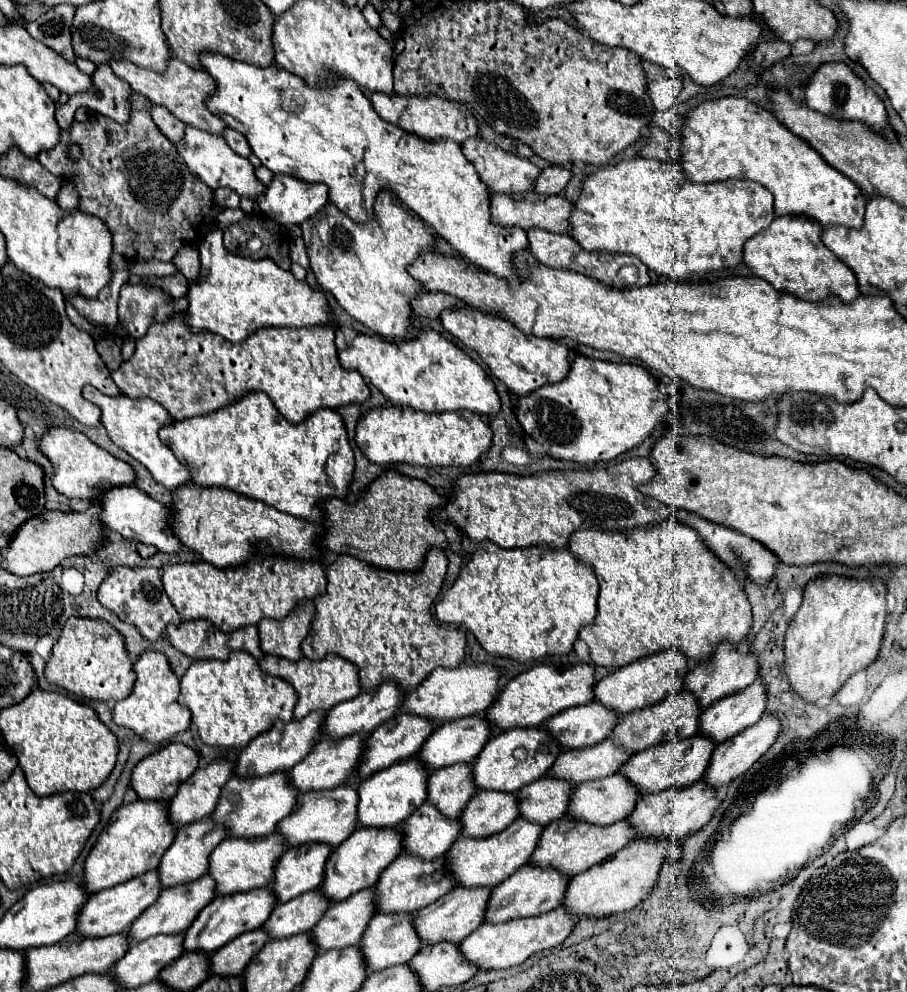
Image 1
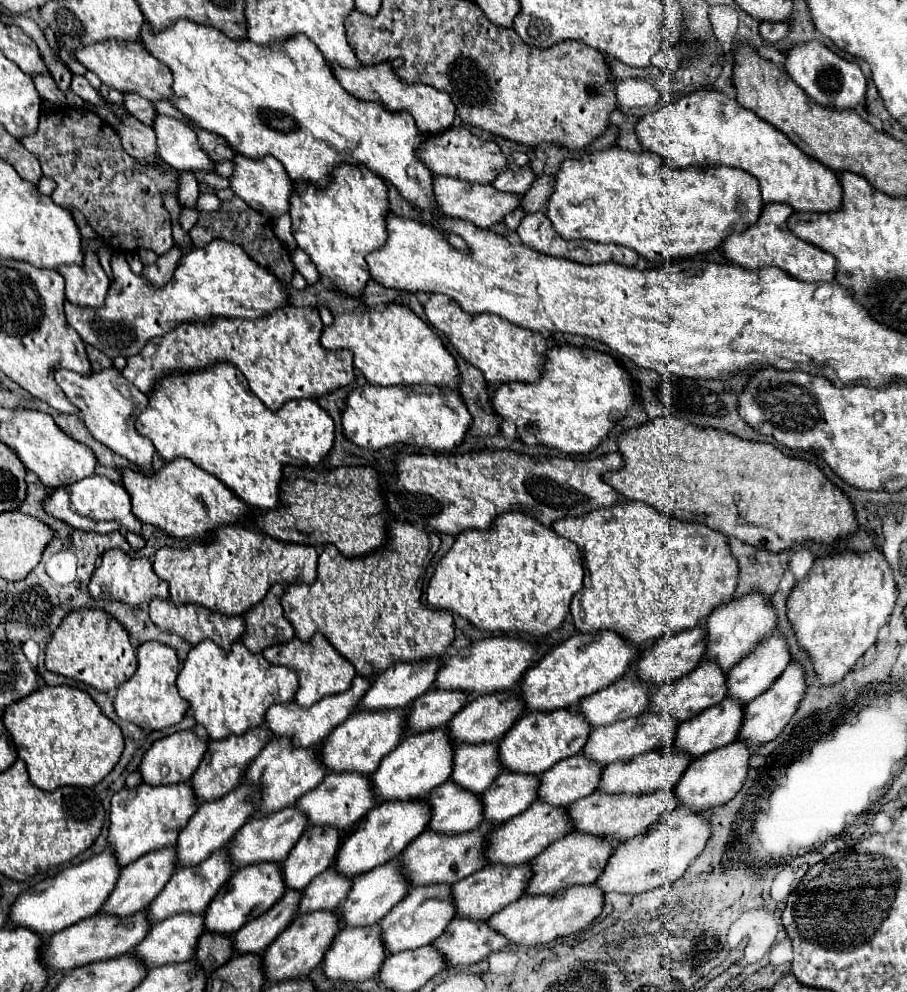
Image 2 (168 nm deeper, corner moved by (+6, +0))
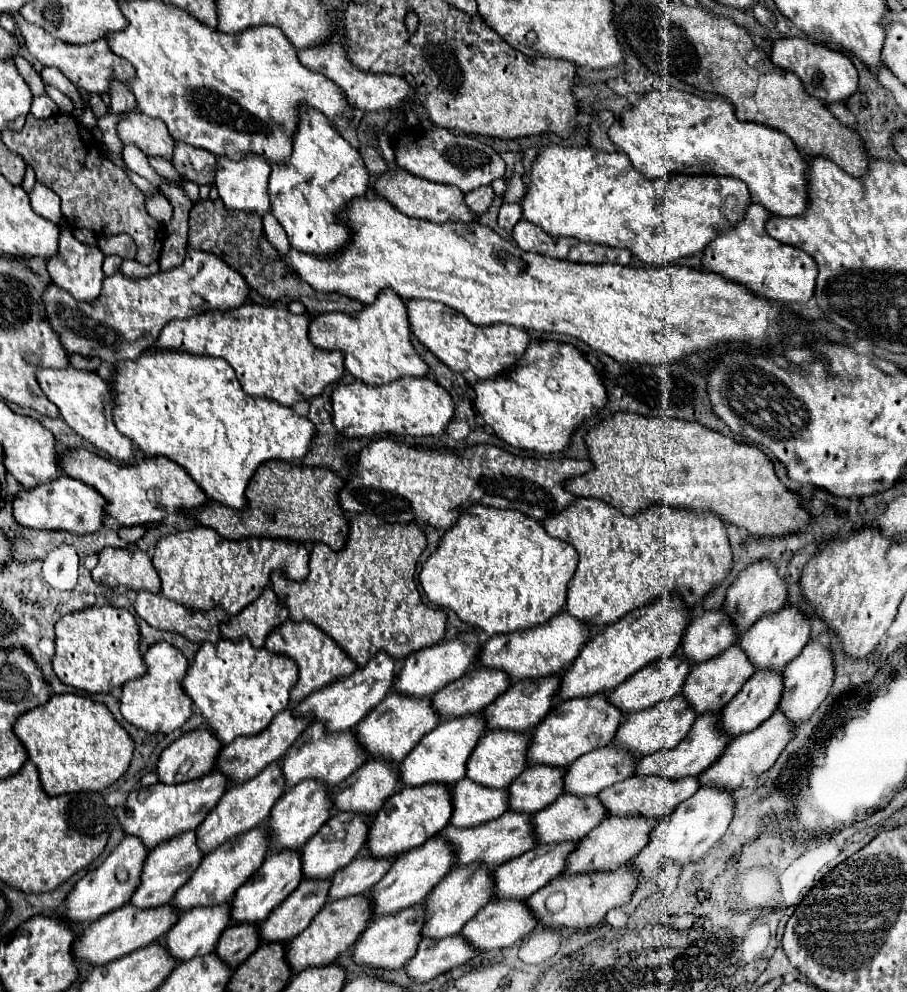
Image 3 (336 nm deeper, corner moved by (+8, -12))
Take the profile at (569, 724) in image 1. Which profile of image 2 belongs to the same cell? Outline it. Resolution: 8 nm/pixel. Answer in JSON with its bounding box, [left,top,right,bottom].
[577,672,649,730]

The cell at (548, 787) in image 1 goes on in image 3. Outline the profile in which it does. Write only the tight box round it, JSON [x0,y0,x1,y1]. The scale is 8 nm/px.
[565,748,637,796]

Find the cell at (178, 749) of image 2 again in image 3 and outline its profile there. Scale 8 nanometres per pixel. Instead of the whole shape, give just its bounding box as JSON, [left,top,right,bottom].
[157,728,221,784]

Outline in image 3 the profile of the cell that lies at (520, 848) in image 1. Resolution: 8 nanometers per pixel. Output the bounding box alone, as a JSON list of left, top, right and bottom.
[533,794,605,844]

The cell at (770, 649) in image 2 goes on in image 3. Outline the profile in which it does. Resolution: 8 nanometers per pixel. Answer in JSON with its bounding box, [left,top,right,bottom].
[741,606,811,670]

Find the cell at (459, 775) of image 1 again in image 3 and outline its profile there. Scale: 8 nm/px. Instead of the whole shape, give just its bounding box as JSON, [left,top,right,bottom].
[467,730,529,788]

